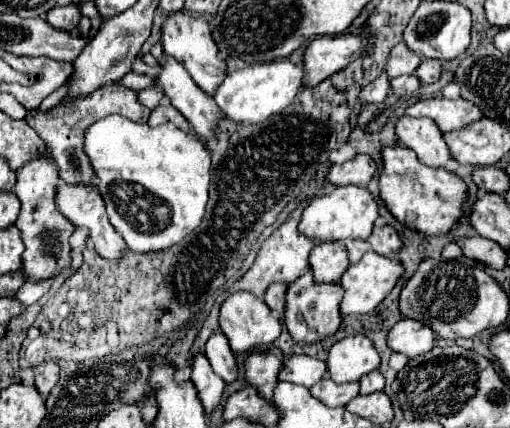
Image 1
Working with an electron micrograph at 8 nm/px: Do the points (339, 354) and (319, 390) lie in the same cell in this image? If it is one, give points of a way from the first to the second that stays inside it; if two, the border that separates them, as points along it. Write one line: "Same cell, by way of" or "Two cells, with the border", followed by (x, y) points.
Two cells, with the border (327, 376), (334, 380), (334, 382), (340, 384), (346, 382), (359, 383)

